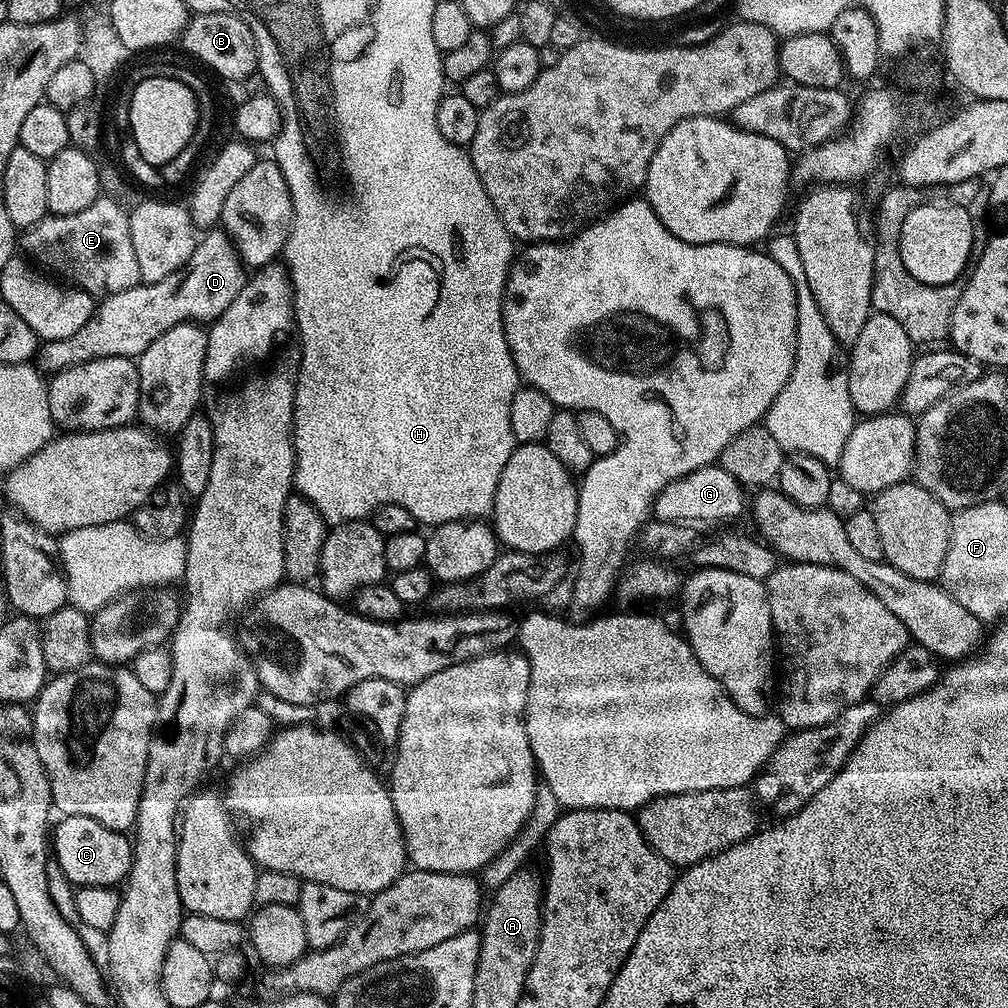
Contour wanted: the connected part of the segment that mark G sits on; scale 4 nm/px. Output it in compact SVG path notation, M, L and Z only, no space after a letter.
M719 464L700 467L698 470L692 471L691 474L668 484L656 496L656 501L653 504L653 517L660 521L691 524L703 524L702 522L712 522L722 519L728 520L740 515L743 510L745 513L748 498L745 498L744 492L746 493L745 487L738 483L737 479Z

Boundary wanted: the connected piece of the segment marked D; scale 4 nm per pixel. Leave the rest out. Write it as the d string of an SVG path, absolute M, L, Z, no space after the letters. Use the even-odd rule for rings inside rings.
M208 230L196 241L194 254L184 267L166 274L153 284L139 283L130 290L122 290L113 296L105 296L96 305L90 322L70 338L45 340L38 348L38 368L41 373L55 374L75 364L85 364L107 356L138 358L166 330L189 322L217 320L238 298L246 279L246 265L236 251L236 245L223 230ZM217 231L217 232L216 232ZM205 320L205 321L204 321Z

